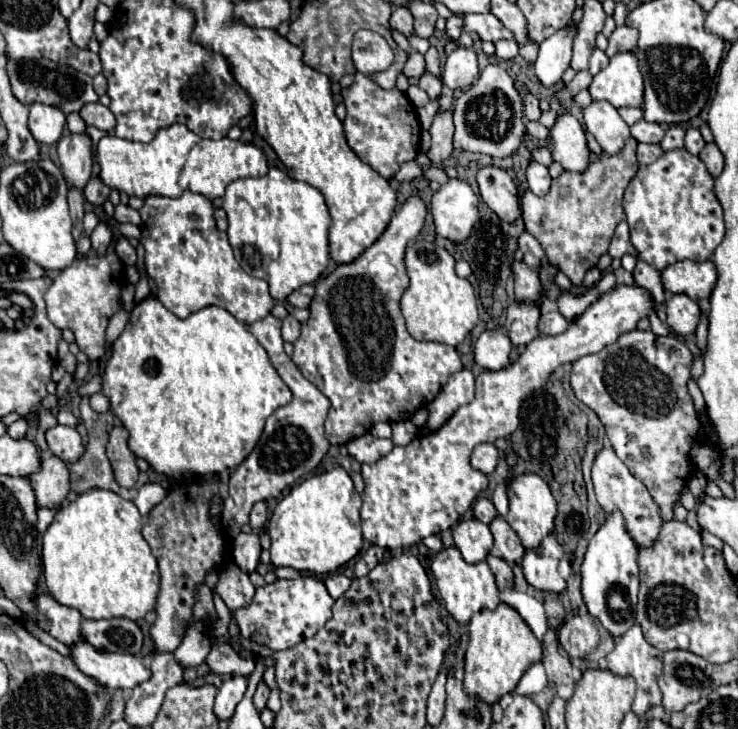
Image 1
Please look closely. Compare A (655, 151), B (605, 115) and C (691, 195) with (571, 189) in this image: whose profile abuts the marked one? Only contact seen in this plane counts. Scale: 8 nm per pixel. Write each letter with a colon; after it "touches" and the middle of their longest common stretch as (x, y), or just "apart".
A: touches (636, 156)
B: touches (617, 153)
C: touches (625, 191)

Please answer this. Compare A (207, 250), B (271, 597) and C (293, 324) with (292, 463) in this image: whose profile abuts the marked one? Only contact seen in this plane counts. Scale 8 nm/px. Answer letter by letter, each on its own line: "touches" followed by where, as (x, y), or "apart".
A: touches (258, 320)
B: apart
C: touches (281, 332)

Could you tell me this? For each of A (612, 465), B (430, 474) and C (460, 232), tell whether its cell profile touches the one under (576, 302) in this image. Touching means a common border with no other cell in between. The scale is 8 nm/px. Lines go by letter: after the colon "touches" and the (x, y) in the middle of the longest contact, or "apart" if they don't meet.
A: apart
B: touches (592, 303)
C: apart

